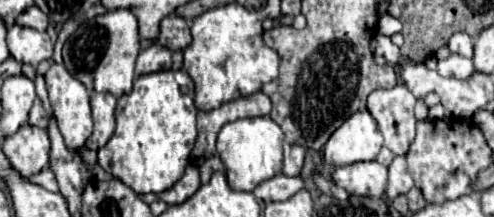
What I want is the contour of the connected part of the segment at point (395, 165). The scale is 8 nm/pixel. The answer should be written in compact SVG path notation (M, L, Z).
M394 157L390 163L390 179L388 179L388 189L386 189L386 199L392 201L394 197L408 193L414 187L412 177L408 173L406 157Z

